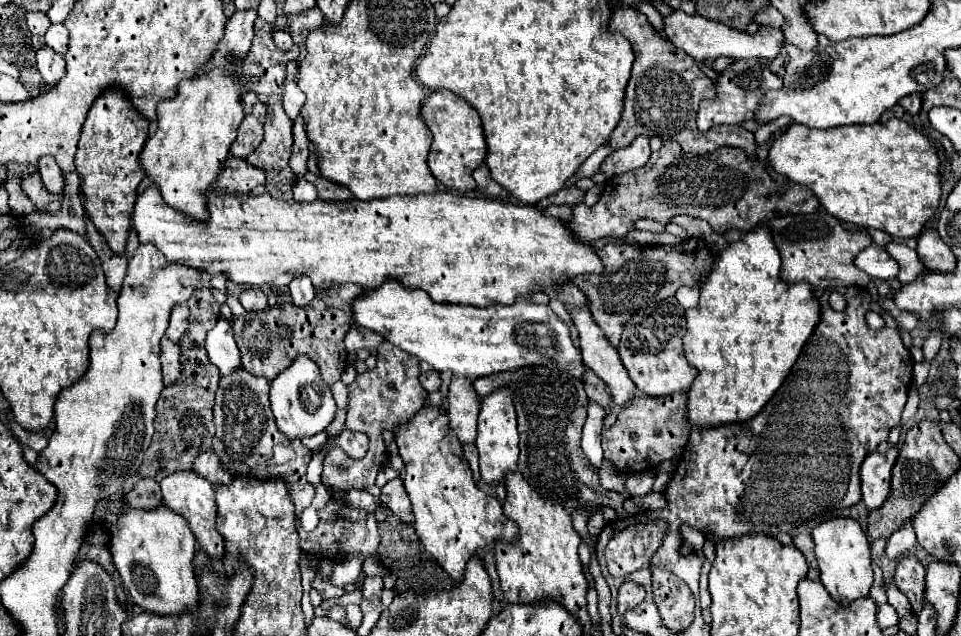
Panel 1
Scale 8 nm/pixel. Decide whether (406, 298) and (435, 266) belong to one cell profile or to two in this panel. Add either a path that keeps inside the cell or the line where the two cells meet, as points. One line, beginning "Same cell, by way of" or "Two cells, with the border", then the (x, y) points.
Two cells, with the border (384, 282), (387, 280), (400, 280), (407, 288), (421, 289), (427, 293), (427, 296), (431, 297), (431, 300), (440, 303)

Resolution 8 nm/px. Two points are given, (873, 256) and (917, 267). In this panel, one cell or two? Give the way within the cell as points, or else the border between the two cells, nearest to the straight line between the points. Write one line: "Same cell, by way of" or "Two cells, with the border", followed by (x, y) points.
Two cells, with the border (884, 248), (898, 262), (899, 273), (897, 277)

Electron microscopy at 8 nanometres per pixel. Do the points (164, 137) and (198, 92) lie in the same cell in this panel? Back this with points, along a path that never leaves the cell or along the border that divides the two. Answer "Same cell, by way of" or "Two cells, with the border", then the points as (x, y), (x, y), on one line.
Same cell, by way of (182, 118)

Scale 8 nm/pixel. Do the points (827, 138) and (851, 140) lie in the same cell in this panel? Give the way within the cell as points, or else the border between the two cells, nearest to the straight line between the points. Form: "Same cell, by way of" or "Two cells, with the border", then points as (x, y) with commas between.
Same cell, by way of (838, 148)

